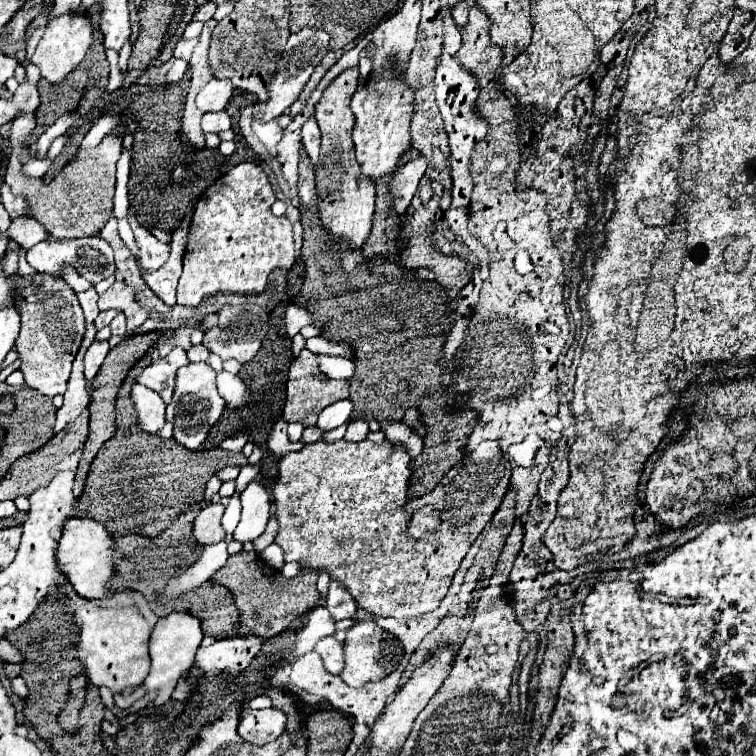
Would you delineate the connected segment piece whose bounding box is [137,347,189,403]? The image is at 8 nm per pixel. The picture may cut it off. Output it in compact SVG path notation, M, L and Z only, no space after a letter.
M175 347L165 359L157 359L149 367L145 367L145 371L139 375L137 383L151 387L153 391L157 391L163 397L165 403L171 403L171 397L175 391L177 369L187 363L189 363L187 353L181 347Z

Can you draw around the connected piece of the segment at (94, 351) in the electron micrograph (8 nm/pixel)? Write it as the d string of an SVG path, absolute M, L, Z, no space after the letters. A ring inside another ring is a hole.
M95 341L89 347L89 351L85 353L85 377L87 377L87 381L91 381L97 375L97 371L99 371L107 353L109 353L107 341Z

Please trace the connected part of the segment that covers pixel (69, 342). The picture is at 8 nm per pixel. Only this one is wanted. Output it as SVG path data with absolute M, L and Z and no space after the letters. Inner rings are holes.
M39 273L33 283L20 276L17 279L19 311L21 311L21 333L15 341L19 347L19 359L23 361L21 371L25 383L47 397L63 395L67 391L67 379L71 373L71 363L81 347L85 335L85 317L75 291L59 277Z

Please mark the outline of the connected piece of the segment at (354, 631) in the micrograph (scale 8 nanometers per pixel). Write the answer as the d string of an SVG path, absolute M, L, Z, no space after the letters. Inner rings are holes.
M357 621L357 625L353 625L347 631L345 669L343 669L341 679L349 687L363 687L369 681L379 681L387 677L389 673L397 671L401 659L403 659L403 645L399 643L395 635L383 631L375 621Z

